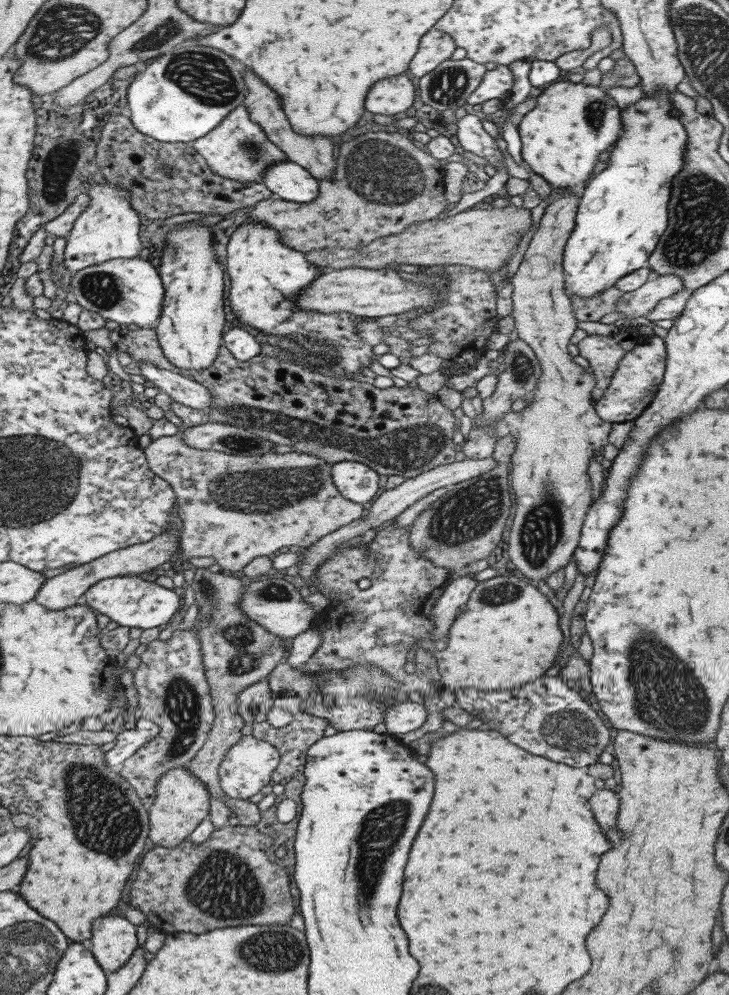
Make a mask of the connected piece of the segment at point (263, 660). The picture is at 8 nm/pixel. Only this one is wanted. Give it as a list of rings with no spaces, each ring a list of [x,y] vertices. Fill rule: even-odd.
[[[199,567],[193,584],[190,584],[194,604],[199,611],[192,631],[197,634],[197,640],[201,644],[199,654],[210,688],[214,719],[202,748],[189,759],[186,766],[189,774],[204,784],[210,798],[223,798],[225,805],[237,817],[239,825],[255,827],[261,819],[257,805],[248,799],[228,797],[219,786],[218,768],[227,749],[241,737],[243,720],[236,712],[237,695],[250,684],[266,679],[273,668],[287,658],[289,646],[286,645],[286,639],[269,633],[242,614],[237,604],[241,600],[242,586],[245,583],[239,576],[226,572],[209,574],[209,569]]]

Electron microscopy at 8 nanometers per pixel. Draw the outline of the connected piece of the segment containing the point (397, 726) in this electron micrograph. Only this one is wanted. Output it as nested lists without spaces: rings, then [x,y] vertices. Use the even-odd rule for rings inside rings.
[[[393,699],[383,713],[383,724],[387,733],[406,733],[419,728],[426,718],[427,710],[423,704]]]

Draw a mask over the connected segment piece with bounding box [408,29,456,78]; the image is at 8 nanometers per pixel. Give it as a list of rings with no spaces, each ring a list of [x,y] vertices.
[[[439,29],[429,30],[423,38],[420,38],[417,52],[411,58],[409,72],[419,78],[431,72],[439,62],[450,58],[456,46],[454,40]]]

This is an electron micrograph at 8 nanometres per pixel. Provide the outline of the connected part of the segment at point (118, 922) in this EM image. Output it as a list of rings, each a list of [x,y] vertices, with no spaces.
[[[105,916],[93,920],[91,926],[91,955],[107,972],[115,972],[130,959],[138,948],[135,925],[119,916]]]

